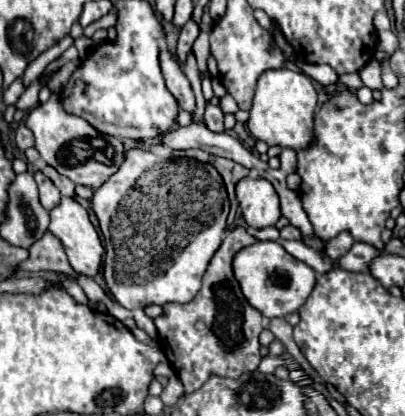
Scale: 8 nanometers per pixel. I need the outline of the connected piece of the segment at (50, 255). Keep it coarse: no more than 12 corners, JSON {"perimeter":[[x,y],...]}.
{"perimeter":[[52,232],[32,244],[24,272],[74,274],[64,246]]}

